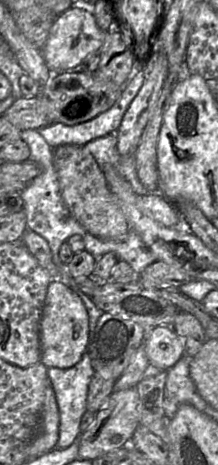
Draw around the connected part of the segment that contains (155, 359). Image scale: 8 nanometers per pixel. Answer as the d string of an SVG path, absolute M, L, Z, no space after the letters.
M157 326L146 331L144 347L149 364L169 370L184 355L184 343L170 326Z

